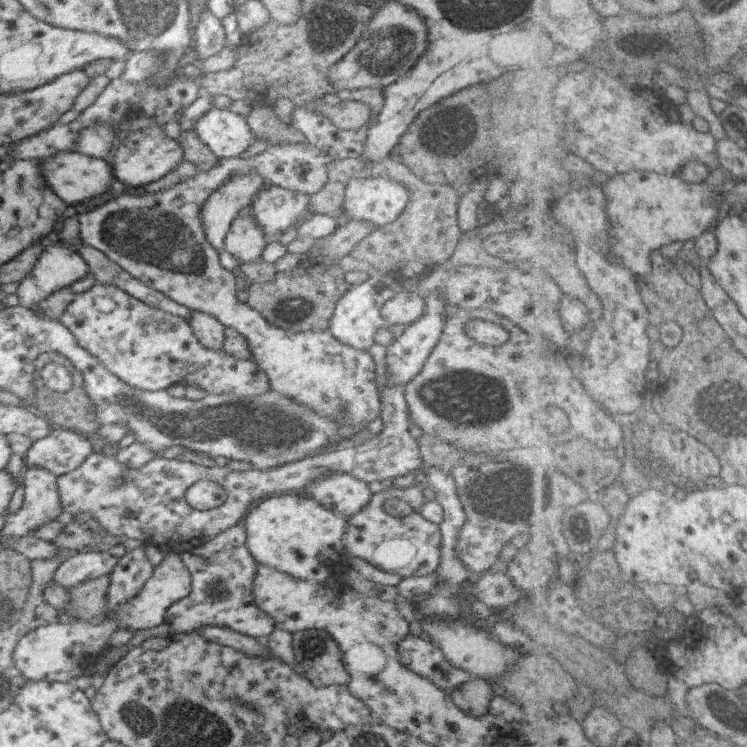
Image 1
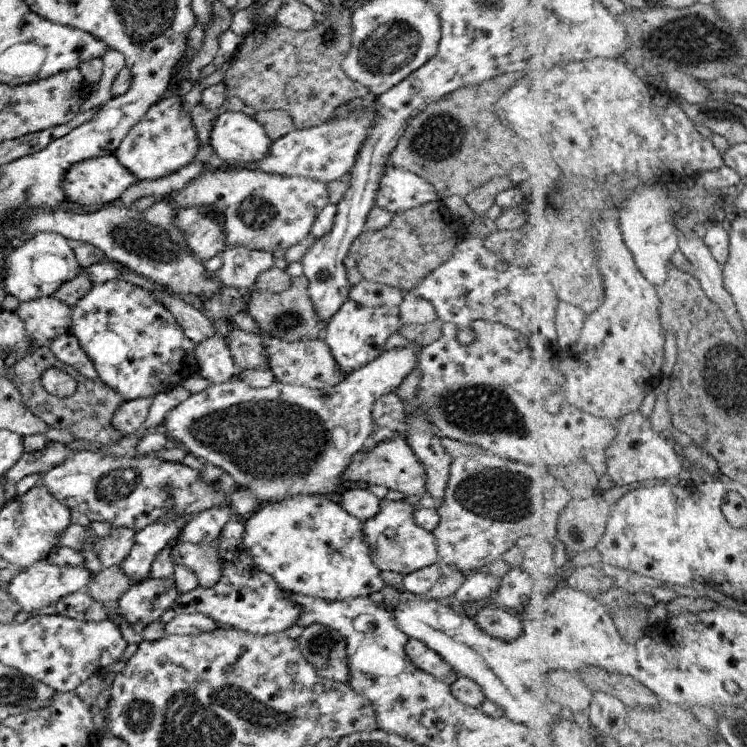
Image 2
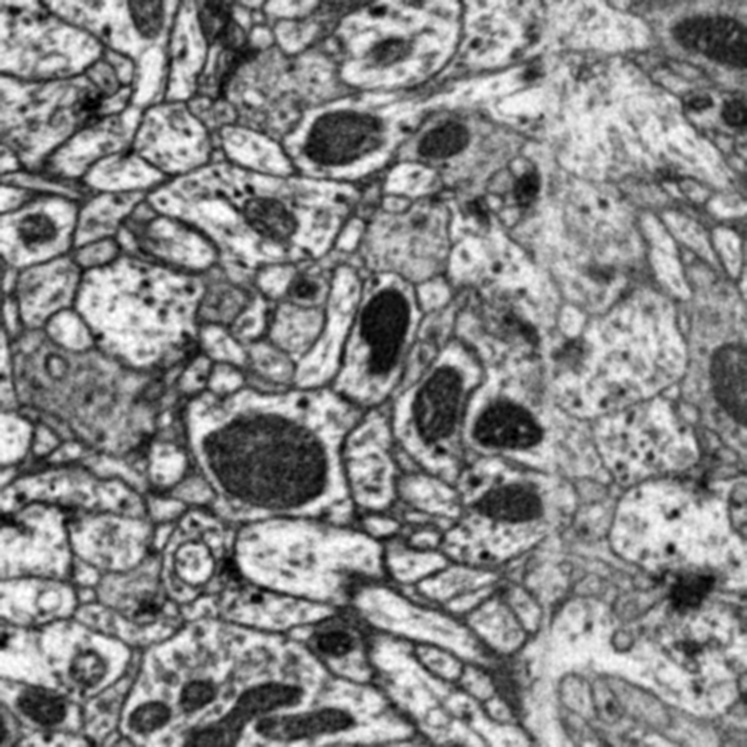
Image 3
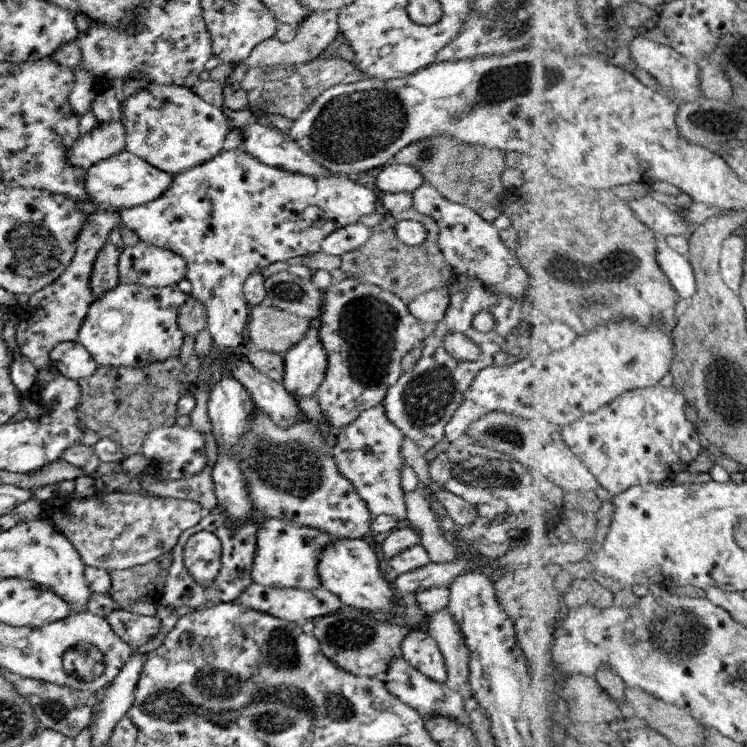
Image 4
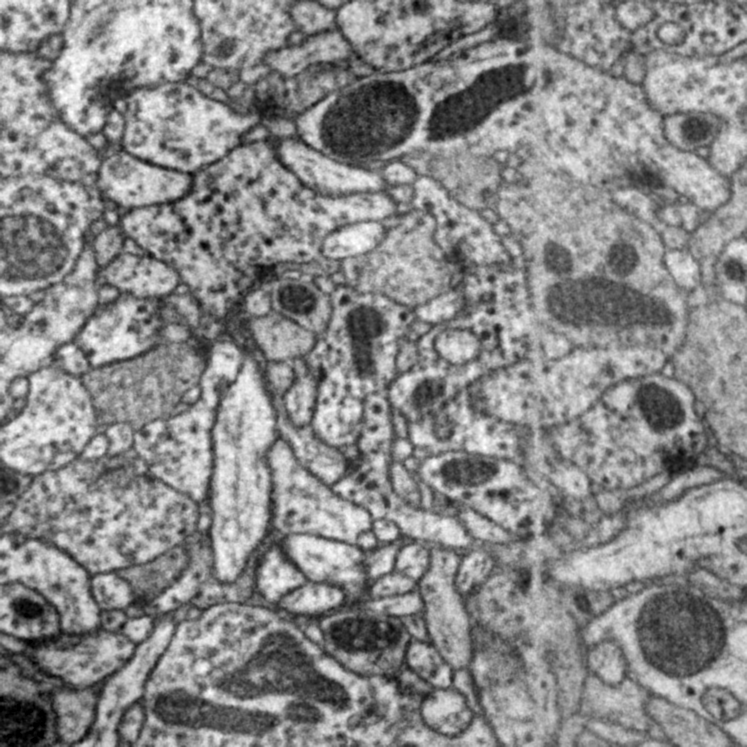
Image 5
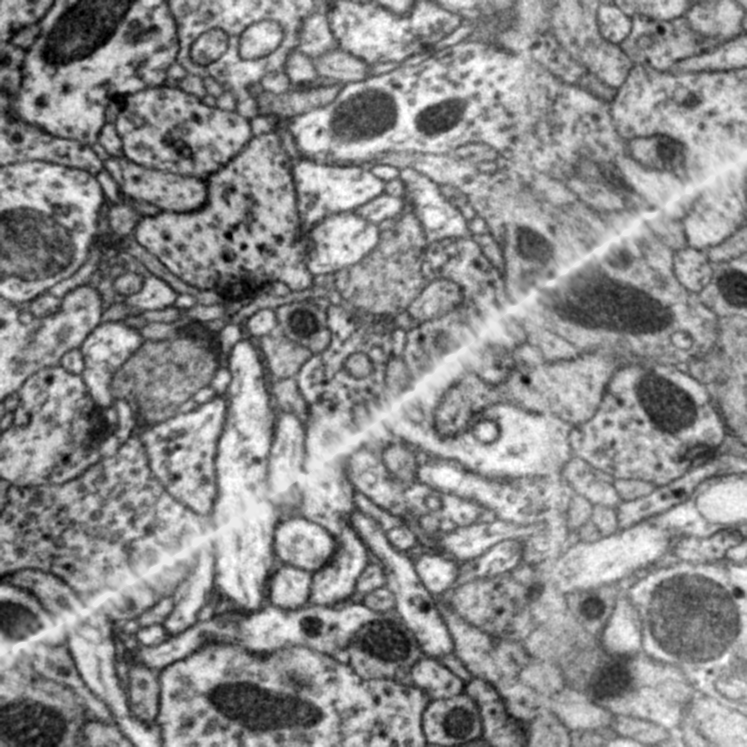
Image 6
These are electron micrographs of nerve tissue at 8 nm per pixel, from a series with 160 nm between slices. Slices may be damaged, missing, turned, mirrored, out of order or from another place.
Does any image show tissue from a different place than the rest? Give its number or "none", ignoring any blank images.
none

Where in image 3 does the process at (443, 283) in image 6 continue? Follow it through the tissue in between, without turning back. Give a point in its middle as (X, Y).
(433, 294)

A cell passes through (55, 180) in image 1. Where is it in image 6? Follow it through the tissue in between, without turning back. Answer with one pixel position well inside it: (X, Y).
(164, 191)

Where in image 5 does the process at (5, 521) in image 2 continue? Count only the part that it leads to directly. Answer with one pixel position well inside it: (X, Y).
(64, 584)

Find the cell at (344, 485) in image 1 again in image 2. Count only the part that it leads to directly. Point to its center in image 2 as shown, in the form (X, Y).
(357, 502)

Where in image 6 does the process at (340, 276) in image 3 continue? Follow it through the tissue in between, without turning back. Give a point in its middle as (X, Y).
(287, 434)

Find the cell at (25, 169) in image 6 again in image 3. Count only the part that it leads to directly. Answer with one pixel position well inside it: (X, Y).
(36, 233)

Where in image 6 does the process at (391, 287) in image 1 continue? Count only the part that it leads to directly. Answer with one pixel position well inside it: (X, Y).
(327, 388)

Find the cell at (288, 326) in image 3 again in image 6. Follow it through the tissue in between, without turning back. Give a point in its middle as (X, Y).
(283, 356)

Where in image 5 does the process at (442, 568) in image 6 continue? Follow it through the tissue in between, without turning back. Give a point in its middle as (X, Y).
(412, 560)

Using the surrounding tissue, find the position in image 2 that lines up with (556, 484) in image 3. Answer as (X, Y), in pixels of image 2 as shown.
(540, 480)

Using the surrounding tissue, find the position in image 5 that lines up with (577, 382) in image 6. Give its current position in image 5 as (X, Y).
(572, 386)

